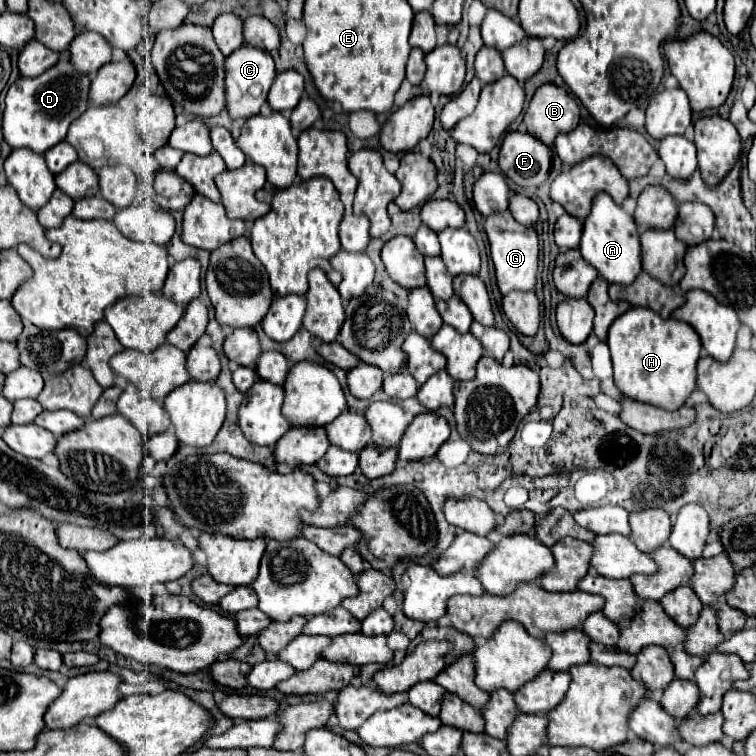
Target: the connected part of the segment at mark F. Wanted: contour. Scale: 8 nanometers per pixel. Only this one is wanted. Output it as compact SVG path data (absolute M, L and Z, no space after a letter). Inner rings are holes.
M509 132L501 144L499 168L523 188L539 186L549 176L551 148L527 132Z

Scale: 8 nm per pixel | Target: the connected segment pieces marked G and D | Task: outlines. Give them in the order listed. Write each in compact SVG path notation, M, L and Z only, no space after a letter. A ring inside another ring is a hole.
M509 210L495 212L493 216L487 216L485 220L485 232L491 246L491 260L495 264L495 276L497 286L503 296L507 296L513 290L529 292L537 284L537 270L539 270L539 240L535 228L521 226L511 216Z
M59 60L55 66L51 66L37 78L21 76L9 88L5 98L5 112L1 120L5 142L11 148L31 148L39 154L45 152L43 156L47 160L47 168L53 174L59 174L77 160L77 150L65 142L65 136L69 132L71 122L87 110L89 88L89 76L79 74L69 60Z

